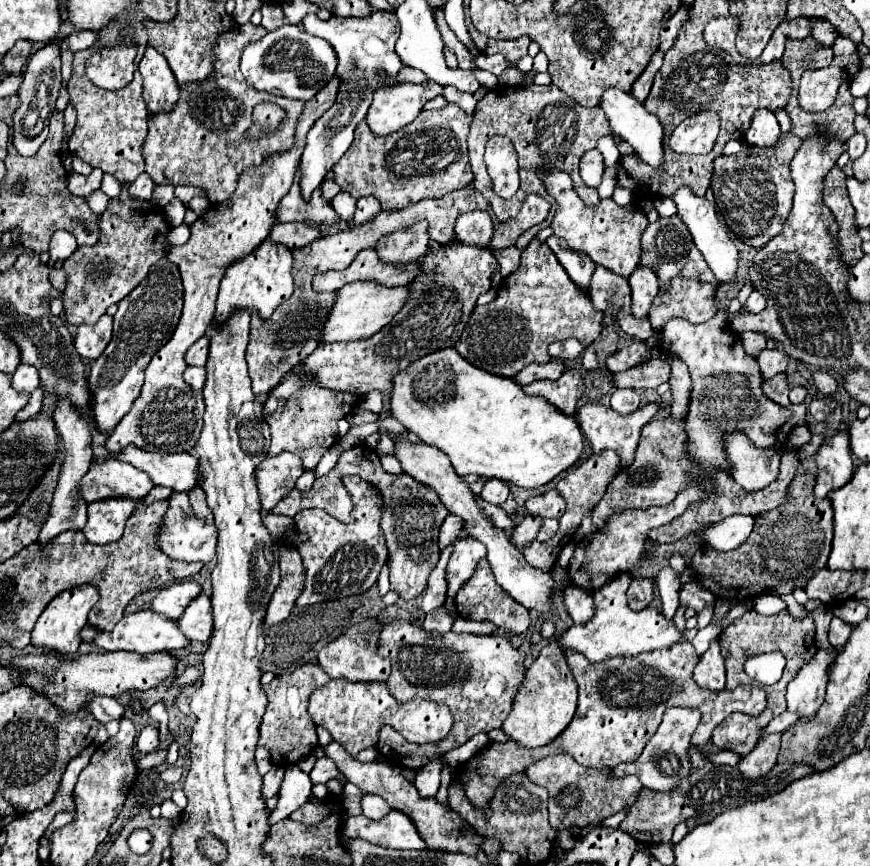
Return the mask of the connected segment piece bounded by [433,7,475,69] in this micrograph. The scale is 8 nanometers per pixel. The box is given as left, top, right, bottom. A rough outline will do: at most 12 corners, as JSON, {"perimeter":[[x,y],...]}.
{"perimeter":[[443,7],[433,10],[445,47],[459,61],[459,67],[473,69],[469,49],[455,37],[444,17]]}

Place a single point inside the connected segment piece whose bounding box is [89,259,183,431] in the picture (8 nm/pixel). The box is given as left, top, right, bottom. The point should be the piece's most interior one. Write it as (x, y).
(146, 318)

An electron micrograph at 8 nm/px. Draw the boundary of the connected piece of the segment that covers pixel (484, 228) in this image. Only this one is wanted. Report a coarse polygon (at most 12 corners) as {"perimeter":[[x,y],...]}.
{"perimeter":[[487,211],[463,213],[459,243],[485,247],[493,235]]}

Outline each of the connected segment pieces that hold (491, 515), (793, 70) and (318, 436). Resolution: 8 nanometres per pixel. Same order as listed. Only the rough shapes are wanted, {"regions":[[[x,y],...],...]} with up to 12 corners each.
{"regions":[[[475,495],[475,503],[485,517],[499,529],[511,529],[513,521],[499,505],[483,501]],[[787,39],[781,63],[793,89],[805,69],[827,67],[831,47]],[[293,369],[269,391],[267,455],[305,471],[337,439],[359,395]]]}

